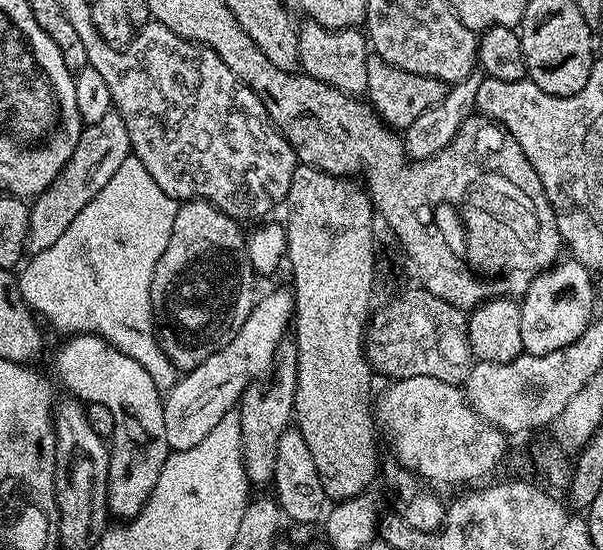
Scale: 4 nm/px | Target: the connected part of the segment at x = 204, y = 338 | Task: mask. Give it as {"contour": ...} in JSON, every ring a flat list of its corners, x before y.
{"contour":[[183,201,176,212,176,220,172,220,168,248,164,248,164,256,160,256,152,276,153,333,175,371,196,369,208,360,208,356,220,352,224,344,231,342,236,332,240,332,256,301,254,278,256,271,246,255,246,234,238,219,229,218,211,202]]}

